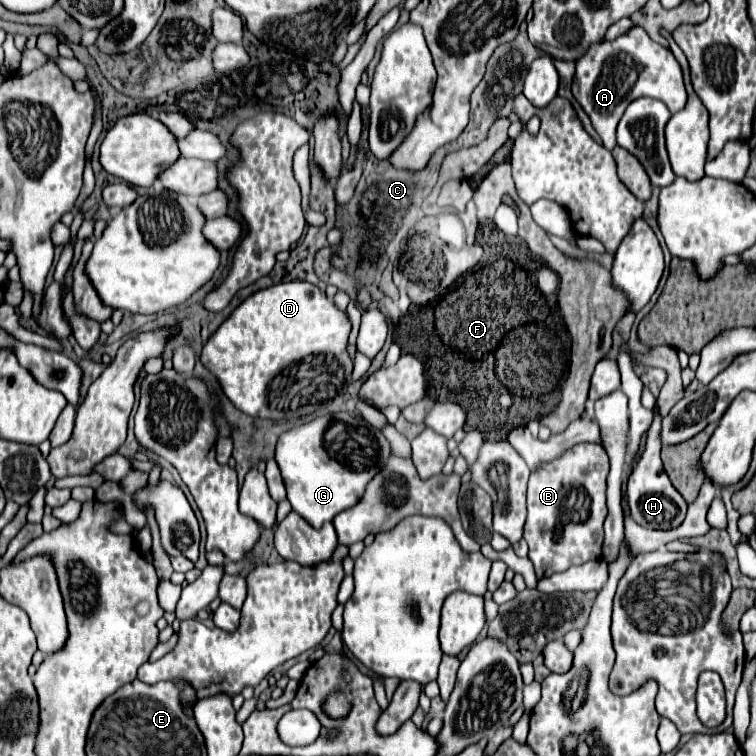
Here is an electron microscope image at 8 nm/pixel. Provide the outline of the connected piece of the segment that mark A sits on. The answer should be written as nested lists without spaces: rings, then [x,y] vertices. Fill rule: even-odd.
[[[632,27],[614,41],[592,45],[588,53],[576,61],[572,93],[588,113],[592,127],[602,139],[602,145],[610,151],[616,147],[616,127],[624,115],[624,109],[640,95],[654,95],[654,99],[662,101],[670,113],[676,113],[686,105],[686,89],[678,61],[670,49],[656,45],[642,27]],[[626,53],[631,55],[635,63],[628,63]]]

